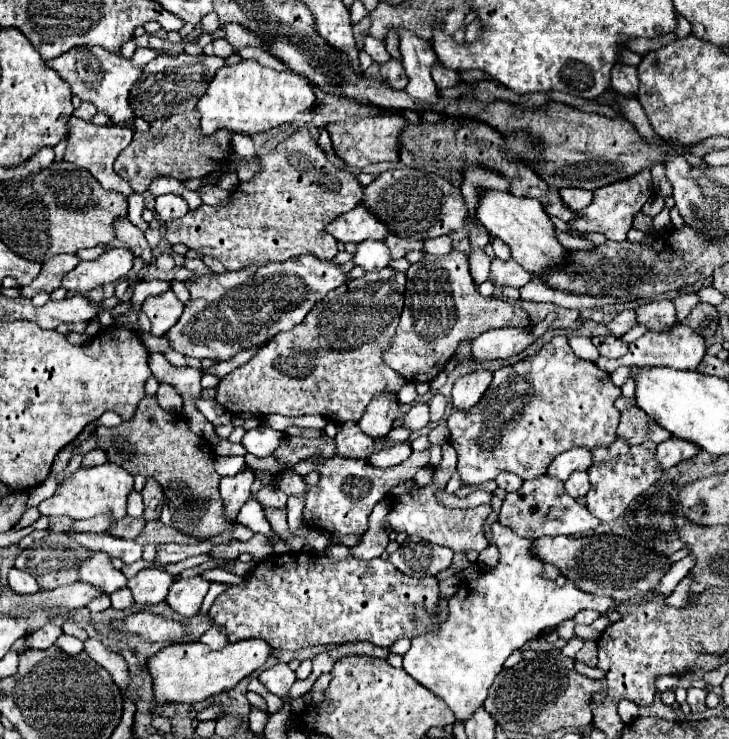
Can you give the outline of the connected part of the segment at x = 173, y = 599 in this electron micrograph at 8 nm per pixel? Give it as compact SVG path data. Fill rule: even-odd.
M200 574L190 576L186 580L176 580L170 586L166 602L182 616L192 616L200 610L200 604L208 592L210 582L204 580Z

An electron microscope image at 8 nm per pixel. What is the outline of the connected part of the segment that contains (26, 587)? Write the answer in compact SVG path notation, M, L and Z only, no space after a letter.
M12 568L10 570L8 584L10 584L10 588L16 594L36 594L40 590L40 586L34 580L34 576L28 574L28 572L24 572L24 570L18 570L18 568Z

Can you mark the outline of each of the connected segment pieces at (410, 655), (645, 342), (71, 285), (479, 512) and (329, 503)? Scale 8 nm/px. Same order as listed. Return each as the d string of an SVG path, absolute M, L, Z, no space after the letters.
M492 522L490 530L492 542L500 552L498 564L494 568L484 570L472 582L462 582L458 586L458 592L448 598L446 622L442 622L436 630L428 630L420 636L414 636L410 650L404 654L404 670L424 688L428 688L434 696L442 698L454 712L458 722L466 722L484 704L494 678L500 674L506 658L514 650L522 648L528 640L542 636L546 630L556 628L560 622L574 618L580 610L596 610L600 614L606 614L608 608L616 606L612 598L584 592L576 584L572 584L572 580L568 580L564 586L556 586L554 580L542 576L544 562L532 552L532 540L520 538L500 522Z
M674 324L670 330L664 332L646 332L642 338L638 338L636 342L630 344L630 350L626 356L622 358L598 358L596 366L606 370L606 372L614 372L618 366L670 366L676 370L696 370L696 366L700 364L702 356L706 354L704 348L704 338L700 334L696 334L692 328L684 326L684 324Z
M108 248L96 260L80 262L68 276L64 276L62 286L66 290L84 294L96 286L116 282L132 270L132 252L128 248Z
M447 442L441 448L442 462L434 470L434 482L426 488L414 488L412 492L398 496L398 500L392 504L386 520L392 524L392 528L396 532L406 532L406 534L420 536L422 540L428 540L432 544L448 546L454 552L468 552L468 550L480 552L488 546L488 540L484 536L482 526L484 526L484 518L490 512L490 504L478 506L478 508L468 508L468 510L450 510L450 508L442 506L440 502L436 502L434 492L438 488L444 488L446 482L450 480L450 476L457 471L457 453L454 447Z
M422 450L422 452L412 452L412 456L398 464L398 466L392 466L392 468L386 468L386 470L378 470L378 468L372 468L372 464L368 464L368 460L350 460L350 458L324 458L324 456L316 456L320 458L320 466L318 466L318 474L320 474L320 482L310 488L306 492L306 506L304 506L304 522L312 528L326 528L330 530L332 536L344 536L344 534L364 534L366 528L368 528L368 516L372 512L372 508L384 500L386 492L392 488L392 486L398 486L400 482L412 478L422 466L428 466L430 462L430 450Z

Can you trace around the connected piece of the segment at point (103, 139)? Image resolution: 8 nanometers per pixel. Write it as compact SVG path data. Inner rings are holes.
M76 116L70 118L70 134L68 134L68 146L66 146L66 154L64 154L64 160L88 170L106 190L116 190L120 194L124 194L126 198L132 196L132 188L128 186L120 186L122 184L122 178L114 172L112 164L116 160L116 156L120 154L120 150L124 150L128 146L128 128L120 128L120 126L104 126L104 128L96 128L94 130L94 124L92 122L86 122L84 126L84 138L80 138L80 128L78 128L78 120Z

